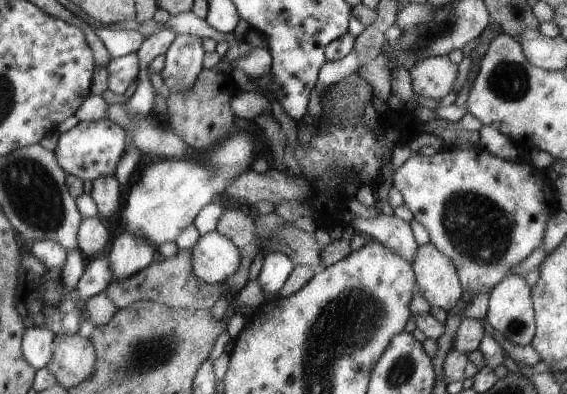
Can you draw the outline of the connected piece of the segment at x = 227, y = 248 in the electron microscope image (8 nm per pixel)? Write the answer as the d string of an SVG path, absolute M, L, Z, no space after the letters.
M215 229L201 235L190 251L191 270L207 284L222 284L241 264L239 249Z

